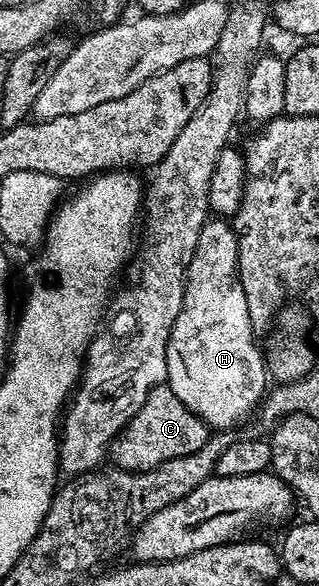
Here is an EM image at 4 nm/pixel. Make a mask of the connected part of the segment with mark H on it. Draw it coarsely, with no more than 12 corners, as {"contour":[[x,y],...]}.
{"contour":[[234,225],[197,236],[167,345],[173,396],[212,431],[268,393]]}

